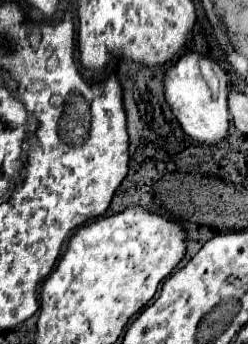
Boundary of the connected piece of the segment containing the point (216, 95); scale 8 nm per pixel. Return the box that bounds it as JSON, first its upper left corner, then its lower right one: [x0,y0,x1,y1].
[163,51,229,145]

